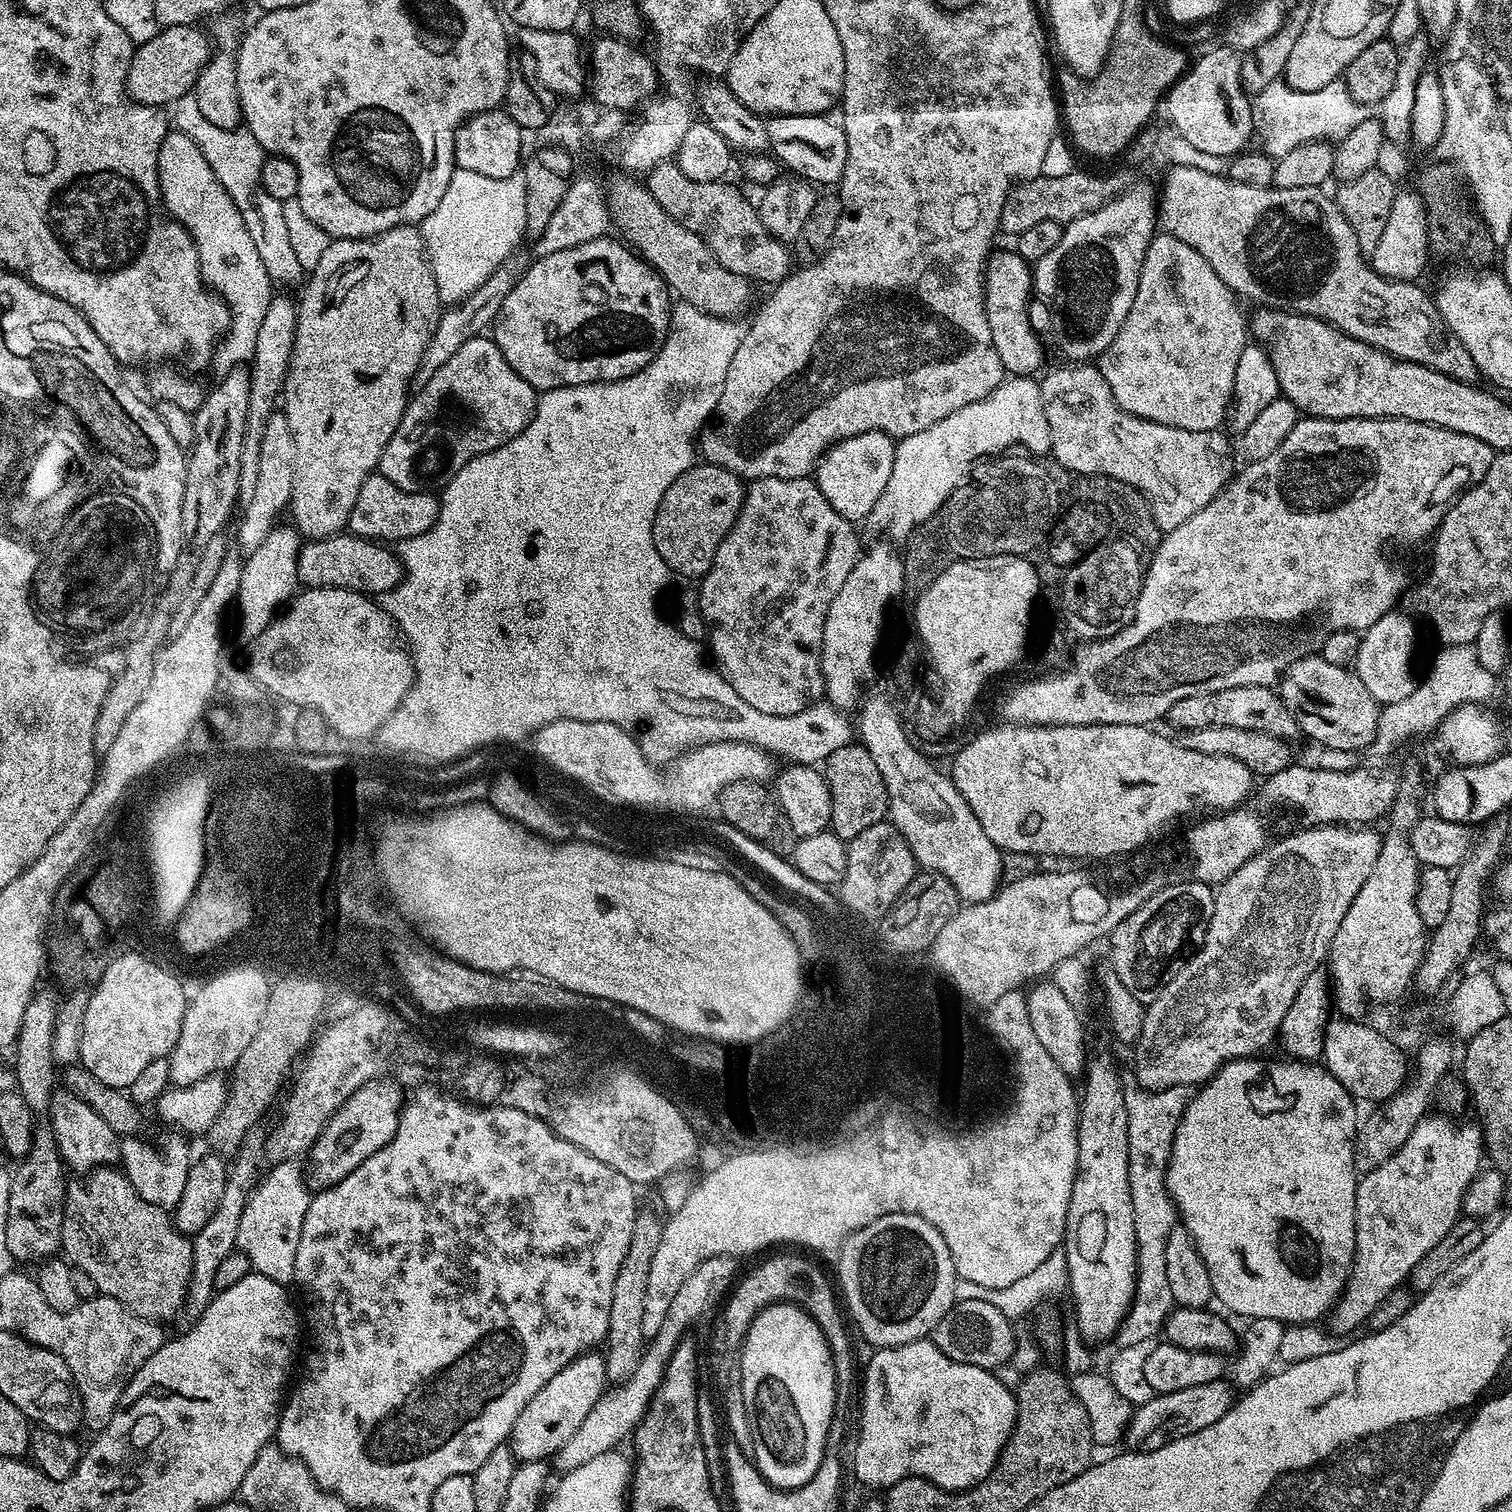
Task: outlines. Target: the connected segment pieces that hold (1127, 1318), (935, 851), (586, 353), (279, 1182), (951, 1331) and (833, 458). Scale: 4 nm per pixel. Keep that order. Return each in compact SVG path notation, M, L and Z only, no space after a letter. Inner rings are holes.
M1128 1086L1124 1089L1130 1194L1136 1235L1136 1293L1114 1337L1118 1348L1157 1337L1174 1307L1170 1281L1166 1278L1166 1242L1170 1239L1170 1230L1178 1226L1178 1213L1168 1194L1166 1170L1172 1157L1174 1134L1189 1099L1190 1092L1185 1086L1155 1090Z
M872 696L863 701L859 705L858 712L860 712L860 736L858 736L859 743L863 744L866 750L870 750L870 758L874 758L874 762L878 765L878 770L882 770L882 778L886 782L886 792L888 794L888 814L887 819L896 827L902 834L902 838L906 838L906 842L910 846L910 850L914 854L917 865L923 871L936 872L939 876L945 876L947 880L954 886L954 890L960 895L961 901L969 904L985 904L990 897L996 895L998 889L1001 887L1002 879L1005 875L1004 859L1001 850L998 846L994 846L994 842L990 842L990 838L986 838L986 830L982 830L982 826L978 822L978 818L974 818L974 810L970 810L970 806L966 806L966 798L962 798L962 794L956 788L956 783L952 781L951 775L939 772L914 745L908 741L908 732L904 729L904 724L900 721L900 712L887 700L884 696Z
M601 238L582 242L582 246L570 246L570 250L558 250L554 254L546 254L533 259L533 264L525 272L523 269L522 275L510 290L510 294L506 294L495 321L491 325L490 336L491 339L495 340L498 350L502 350L502 358L506 358L506 362L510 362L513 370L522 378L526 378L526 382L530 382L532 388L537 390L569 388L579 384L597 384L598 382L621 380L627 376L633 376L638 374L638 370L646 367L667 342L672 323L673 306L673 301L668 300L668 296L670 297L668 285L660 277L660 273L651 264L641 259L631 247L625 246L619 239L616 239L617 241L608 239Z
M282 1160L267 1169L268 1177L266 1172L248 1197L242 1212L242 1222L238 1222L238 1238L236 1239L236 1247L249 1259L252 1272L262 1274L285 1286L291 1285L296 1278L294 1257L298 1255L298 1238L302 1238L302 1222L306 1222L306 1210L312 1201L305 1169L301 1165L299 1168L298 1165L296 1160Z
M956 1300L942 1322L934 1326L930 1339L946 1358L954 1358L954 1362L993 1370L1009 1363L1017 1354L1018 1335L1012 1328L1015 1328L1013 1321L1008 1320L998 1306L977 1300Z
M868 431L833 444L821 457L814 479L823 496L838 514L858 524L865 521L881 497L893 473L896 444L893 437L880 431Z

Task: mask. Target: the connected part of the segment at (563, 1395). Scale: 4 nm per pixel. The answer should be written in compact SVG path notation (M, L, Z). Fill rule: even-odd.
M593 1350L584 1353L583 1356L577 1356L565 1368L558 1370L558 1374L554 1374L554 1378L550 1378L550 1382L546 1382L546 1386L542 1386L542 1390L538 1390L538 1394L534 1394L534 1398L530 1398L530 1402L526 1402L526 1410L522 1410L522 1414L518 1414L518 1422L514 1422L510 1447L512 1453L516 1455L517 1461L547 1461L549 1458L555 1457L556 1452L562 1450L562 1446L566 1446L566 1442L570 1442L570 1438L574 1438L574 1434L578 1434L582 1422L586 1422L586 1414L590 1414L590 1410L594 1410L594 1402L598 1402L598 1398L604 1395L605 1391L606 1366L604 1356L599 1351Z

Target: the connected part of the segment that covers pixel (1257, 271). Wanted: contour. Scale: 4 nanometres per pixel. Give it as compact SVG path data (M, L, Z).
M1181 164L1169 167L1169 169L1169 172L1164 176L1164 185L1158 188L1159 227L1167 235L1178 238L1178 242L1186 242L1186 246L1194 246L1194 250L1198 250L1198 254L1202 254L1202 258L1206 258L1206 262L1210 262L1210 270L1214 270L1214 274L1218 274L1218 278L1222 278L1222 282L1226 282L1228 289L1236 293L1237 297L1243 298L1245 301L1253 300L1253 305L1256 306L1280 308L1284 312L1297 312L1324 320L1327 324L1333 324L1338 330L1388 353L1395 359L1409 360L1415 364L1433 368L1458 382L1476 384L1481 379L1478 366L1474 366L1474 358L1470 358L1470 350L1466 350L1466 346L1462 346L1462 342L1458 342L1458 338L1445 329L1444 321L1440 318L1440 311L1436 309L1435 299L1429 293L1427 296L1419 288L1421 286L1419 283L1406 280L1387 280L1386 277L1378 275L1370 267L1369 261L1360 253L1358 238L1354 234L1350 222L1346 222L1342 210L1329 193L1327 196L1320 188L1278 188L1275 186L1259 188L1258 186L1243 184L1224 174L1198 170Z

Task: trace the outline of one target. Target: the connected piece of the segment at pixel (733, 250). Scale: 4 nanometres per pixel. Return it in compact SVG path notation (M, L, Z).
M665 162L647 173L646 183L662 210L686 226L686 230L698 234L726 270L744 276L749 282L761 280L767 286L779 284L793 271L794 256L789 245L768 233L766 226L762 226L757 205L753 201L751 204L729 182L694 182L694 178L686 178L674 162Z

